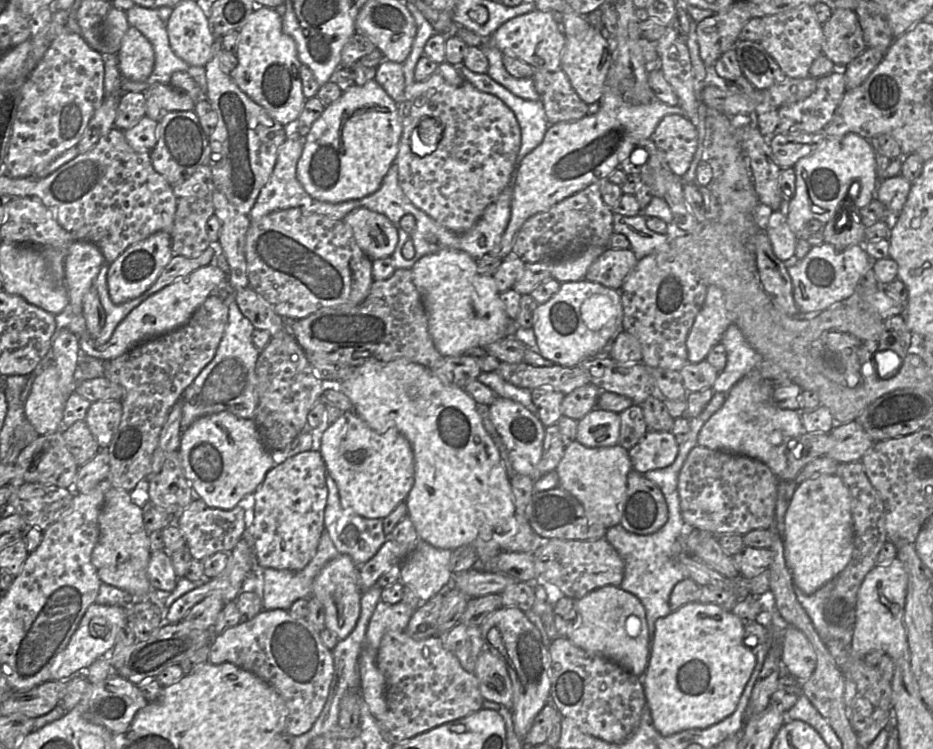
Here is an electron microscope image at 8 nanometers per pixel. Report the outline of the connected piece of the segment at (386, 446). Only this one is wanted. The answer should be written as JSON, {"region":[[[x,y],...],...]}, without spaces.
{"region":[[[353,411],[343,413],[322,436],[319,452],[329,475],[335,481],[343,508],[368,519],[387,517],[406,497],[414,484],[414,457],[408,440],[395,428],[377,433]]]}

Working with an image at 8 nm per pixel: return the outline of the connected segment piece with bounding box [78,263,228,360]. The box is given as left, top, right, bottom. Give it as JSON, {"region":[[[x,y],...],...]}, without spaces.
{"region":[[[215,263],[191,272],[148,297],[117,326],[110,340],[103,346],[97,346],[89,331],[78,337],[82,355],[100,360],[111,360],[129,351],[134,346],[153,337],[173,331],[184,325],[196,309],[218,289],[227,287],[228,275]]]}

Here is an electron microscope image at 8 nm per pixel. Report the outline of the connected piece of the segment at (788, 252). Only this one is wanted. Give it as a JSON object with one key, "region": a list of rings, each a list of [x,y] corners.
{"region":[[[773,211],[768,219],[766,233],[770,239],[774,254],[783,262],[795,257],[797,236],[790,229],[786,215],[782,211]]]}

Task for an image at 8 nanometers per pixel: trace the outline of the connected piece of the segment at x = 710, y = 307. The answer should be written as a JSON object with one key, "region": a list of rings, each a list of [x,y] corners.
{"region":[[[715,285],[708,286],[703,306],[686,339],[687,361],[698,363],[705,360],[712,347],[721,343],[732,323],[732,313],[726,307],[723,291]]]}

